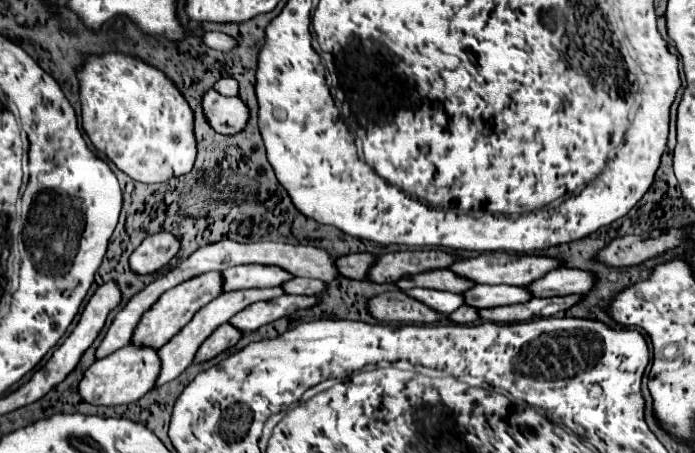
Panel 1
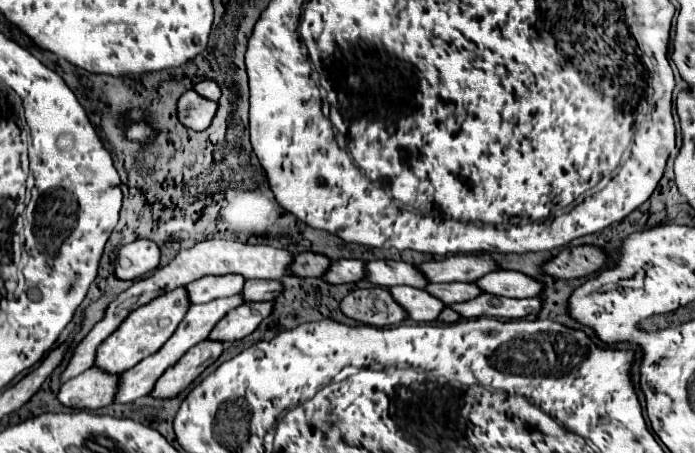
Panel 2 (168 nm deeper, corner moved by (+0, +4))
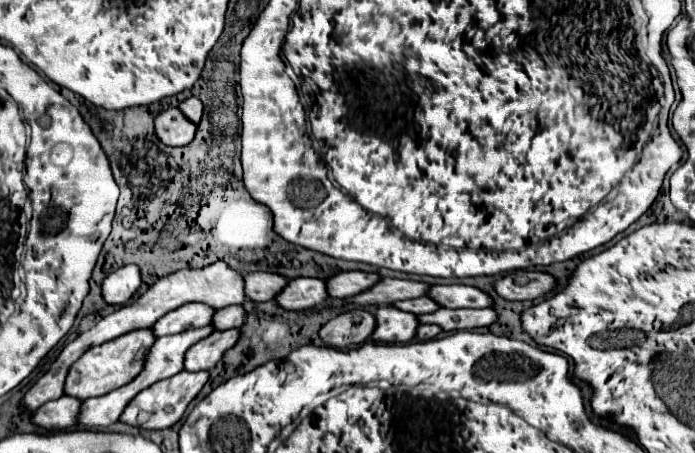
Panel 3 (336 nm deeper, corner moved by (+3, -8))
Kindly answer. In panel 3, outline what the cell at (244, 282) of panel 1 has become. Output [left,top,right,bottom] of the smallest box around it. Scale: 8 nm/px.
[154,302,214,336]

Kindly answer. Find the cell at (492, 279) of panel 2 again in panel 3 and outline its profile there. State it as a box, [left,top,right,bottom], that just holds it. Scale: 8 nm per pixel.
[428,284,494,308]

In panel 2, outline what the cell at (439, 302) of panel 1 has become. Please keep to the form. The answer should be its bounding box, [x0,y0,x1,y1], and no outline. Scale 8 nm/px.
[389,286,443,322]

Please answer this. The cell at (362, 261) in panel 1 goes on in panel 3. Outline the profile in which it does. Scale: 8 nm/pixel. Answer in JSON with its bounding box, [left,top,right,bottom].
[246,272,288,302]

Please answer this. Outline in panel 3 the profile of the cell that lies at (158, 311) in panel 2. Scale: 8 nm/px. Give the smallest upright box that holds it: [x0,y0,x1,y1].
[66,328,156,400]

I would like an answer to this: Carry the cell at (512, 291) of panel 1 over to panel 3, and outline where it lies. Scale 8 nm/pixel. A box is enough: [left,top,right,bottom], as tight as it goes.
[396,296,440,316]

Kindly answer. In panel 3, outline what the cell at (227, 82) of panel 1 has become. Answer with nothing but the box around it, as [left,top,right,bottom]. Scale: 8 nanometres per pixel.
[178,96,204,122]

